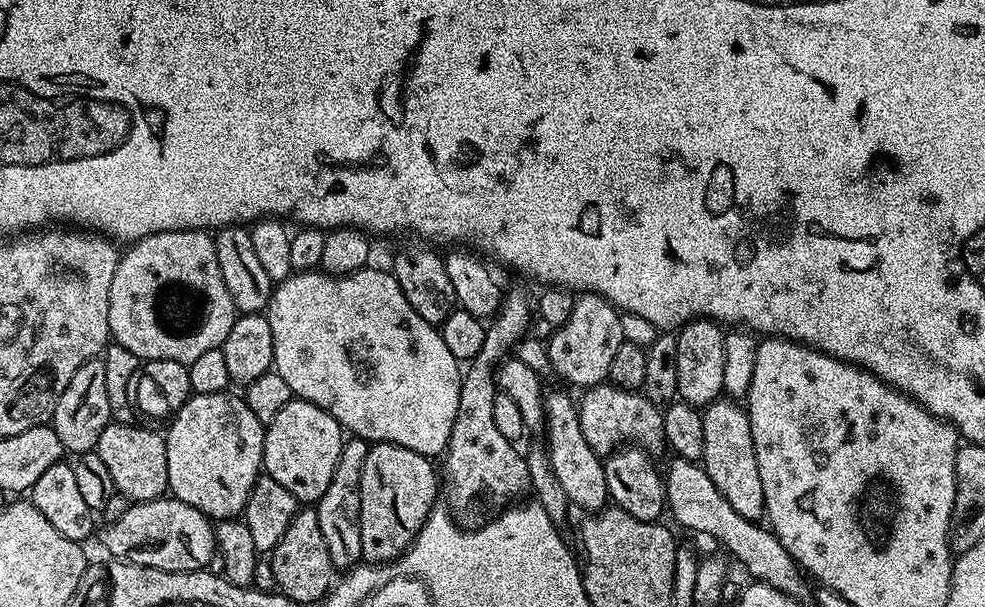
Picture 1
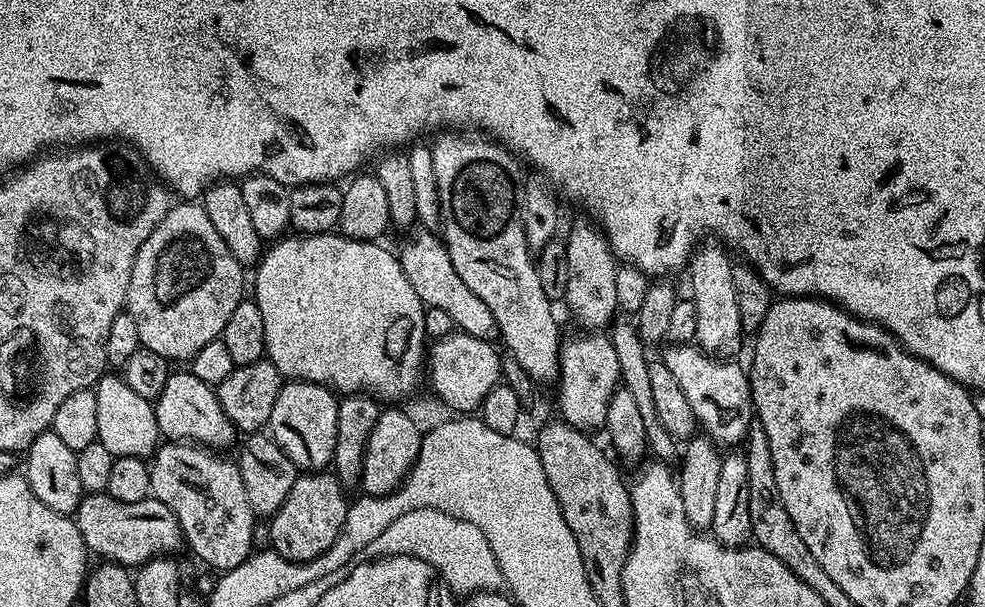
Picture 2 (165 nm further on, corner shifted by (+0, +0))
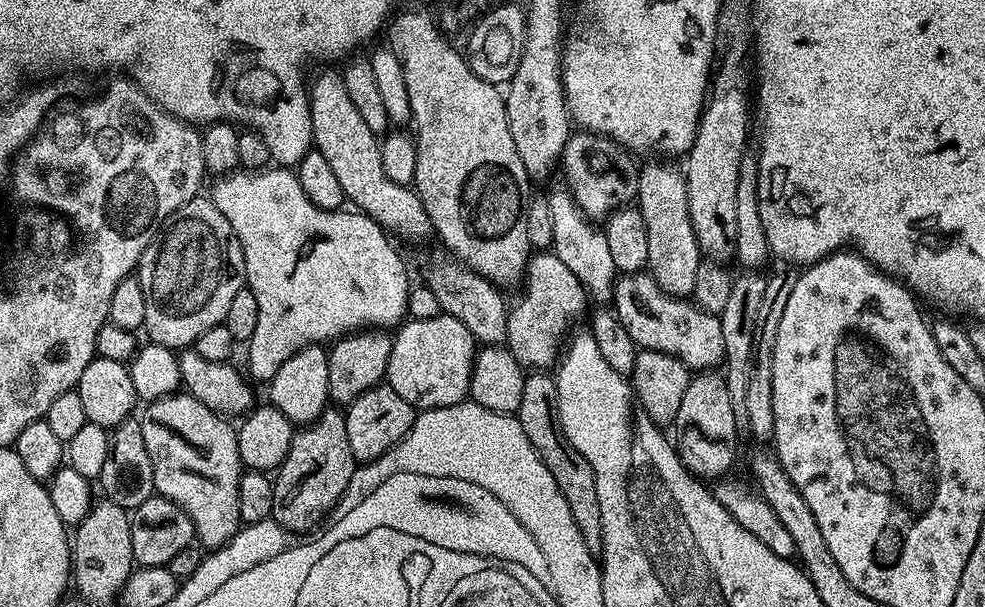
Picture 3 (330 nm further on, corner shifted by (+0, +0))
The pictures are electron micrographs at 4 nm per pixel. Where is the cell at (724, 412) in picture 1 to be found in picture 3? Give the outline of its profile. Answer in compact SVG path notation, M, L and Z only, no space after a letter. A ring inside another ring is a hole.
M647 271L621 275L612 289L611 303L637 349L665 352L678 358L690 370L712 370L723 361L719 315L702 310L691 299L670 295Z

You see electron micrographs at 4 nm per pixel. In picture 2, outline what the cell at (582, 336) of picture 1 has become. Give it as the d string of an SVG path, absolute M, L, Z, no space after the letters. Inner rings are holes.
M591 219L576 220L564 240L566 246L566 290L563 303L576 316L581 316L592 330L604 330L613 323L617 315L614 278L618 261L608 244L608 238Z

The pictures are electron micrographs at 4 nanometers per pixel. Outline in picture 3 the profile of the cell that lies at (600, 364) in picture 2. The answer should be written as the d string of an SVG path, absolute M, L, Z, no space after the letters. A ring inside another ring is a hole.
M551 250L537 251L529 259L528 270L524 273L520 290L520 297L517 298L516 305L513 303L508 310L508 321L506 322L508 338L506 347L512 351L516 361L524 365L525 369L551 369L557 363L558 353L562 348L562 341L569 335L568 327L583 314L584 303L589 303L590 297L584 291L584 287L578 282L578 278L574 278L572 271L563 264L562 258L558 258L555 252Z

